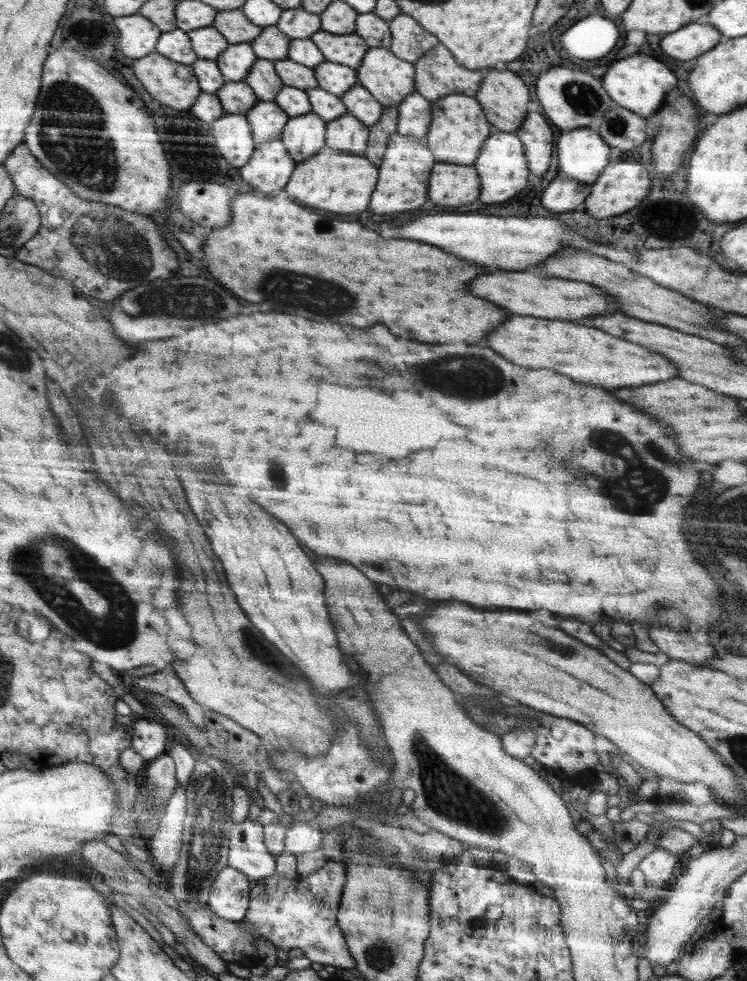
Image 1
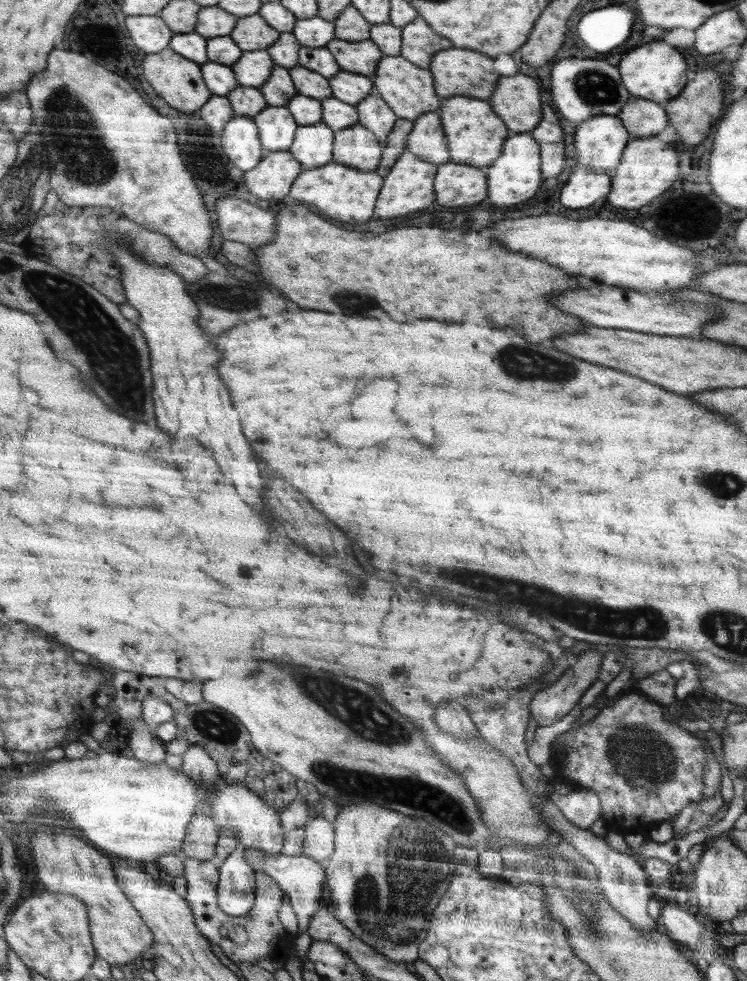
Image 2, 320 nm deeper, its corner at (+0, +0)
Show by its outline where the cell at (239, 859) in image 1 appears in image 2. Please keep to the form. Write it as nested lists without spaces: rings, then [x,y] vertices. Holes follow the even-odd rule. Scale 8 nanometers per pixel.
[[[246,848],[243,850],[246,862],[256,871],[262,871],[271,876],[276,884],[291,899],[291,905],[298,919],[298,934],[305,932],[311,918],[318,912],[318,902],[322,902],[323,882],[325,882],[325,870],[323,866],[313,858],[302,855],[286,856],[277,854],[272,856],[267,852]]]

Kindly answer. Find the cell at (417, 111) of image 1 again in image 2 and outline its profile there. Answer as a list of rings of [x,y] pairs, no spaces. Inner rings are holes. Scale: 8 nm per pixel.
[[[437,111],[425,112],[413,121],[413,127],[406,140],[406,150],[420,156],[422,160],[432,160],[432,164],[444,164],[450,160],[450,142]]]

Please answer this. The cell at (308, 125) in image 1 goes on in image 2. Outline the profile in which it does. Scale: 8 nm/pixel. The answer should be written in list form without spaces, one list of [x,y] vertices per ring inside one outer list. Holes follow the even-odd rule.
[[[326,124],[301,126],[295,132],[295,141],[290,152],[299,160],[302,170],[324,166],[333,160],[334,131]]]

